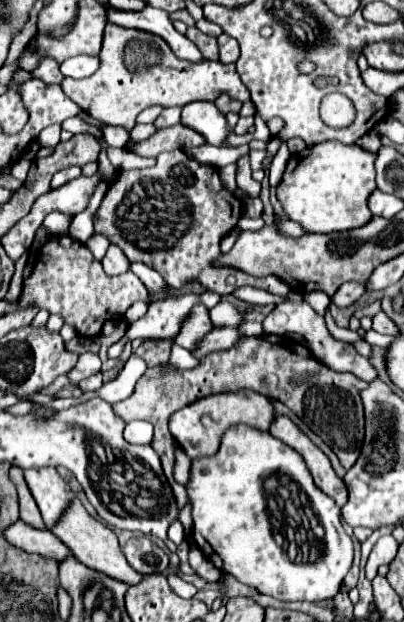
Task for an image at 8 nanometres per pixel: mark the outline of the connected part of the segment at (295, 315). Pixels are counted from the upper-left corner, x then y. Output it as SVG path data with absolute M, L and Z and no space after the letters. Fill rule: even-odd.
M290 292L290 294L288 294L288 300L286 300L284 304L278 304L278 306L264 318L262 326L264 326L264 334L278 334L278 336L282 336L282 334L286 334L286 332L298 332L298 334L302 334L302 336L306 338L306 342L310 344L310 350L314 352L314 356L316 356L320 362L324 362L328 368L336 370L336 372L350 372L350 374L358 376L358 378L364 380L364 382L372 382L372 380L378 378L378 372L376 372L376 368L370 364L370 360L364 358L364 356L360 356L360 354L356 352L356 348L354 348L350 342L336 340L336 338L328 332L324 318L318 316L318 314L304 302L302 294L298 294L298 292Z

